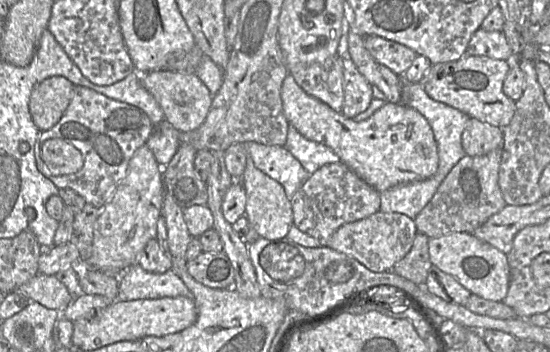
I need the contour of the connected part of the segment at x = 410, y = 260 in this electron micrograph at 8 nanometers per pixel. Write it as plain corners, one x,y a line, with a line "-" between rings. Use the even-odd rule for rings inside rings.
417,232
410,251
397,263
392,271
413,283
424,283
432,266
428,251
429,238

